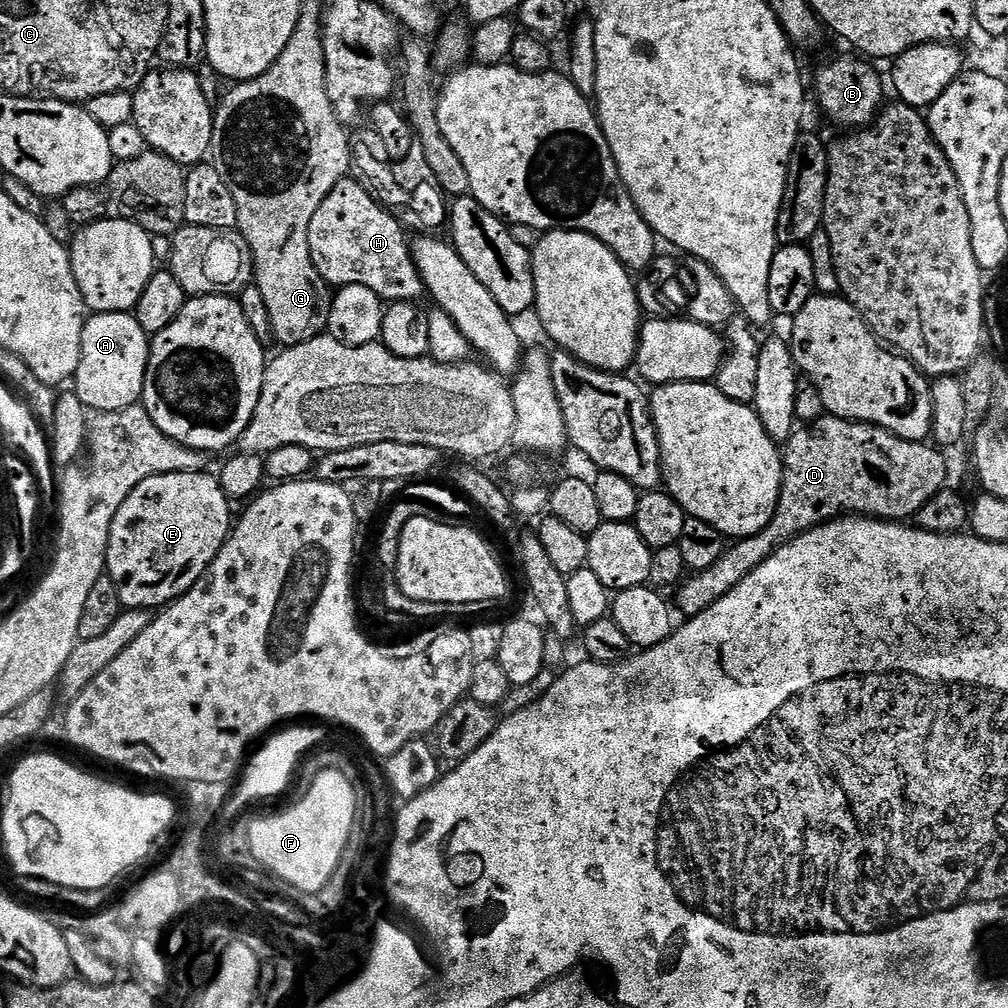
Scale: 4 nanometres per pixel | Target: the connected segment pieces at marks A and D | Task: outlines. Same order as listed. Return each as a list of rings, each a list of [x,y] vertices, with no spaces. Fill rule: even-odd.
[[[98,312],[89,315],[82,330],[82,354],[74,377],[74,390],[93,413],[137,407],[144,398],[150,337],[138,326],[132,312]]]
[[[831,414],[821,416],[815,421],[813,428],[816,428],[813,432],[793,431],[783,449],[784,481],[774,518],[770,518],[770,522],[758,534],[729,543],[724,549],[722,558],[718,558],[714,566],[701,572],[692,572],[683,581],[682,587],[675,593],[677,594],[675,607],[678,612],[680,607],[681,617],[691,618],[710,610],[710,606],[714,606],[718,598],[726,598],[726,594],[730,594],[730,590],[734,590],[734,586],[738,586],[738,582],[746,578],[746,574],[758,570],[758,566],[762,566],[762,562],[766,562],[770,554],[774,554],[804,532],[809,532],[811,528],[827,524],[829,520],[843,517],[845,514],[904,522],[915,517],[916,511],[926,506],[926,502],[930,502],[930,498],[934,498],[934,494],[938,494],[945,487],[944,479],[948,476],[948,464],[940,453],[943,451],[931,443],[904,440],[901,436],[895,436],[894,433],[886,431],[885,428],[878,428],[874,424],[844,420]]]

